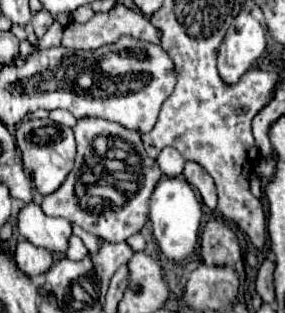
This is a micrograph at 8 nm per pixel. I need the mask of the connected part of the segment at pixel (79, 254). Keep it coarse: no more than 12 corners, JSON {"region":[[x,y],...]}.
{"region":[[76,235],[70,237],[66,257],[78,261],[88,249]]}

